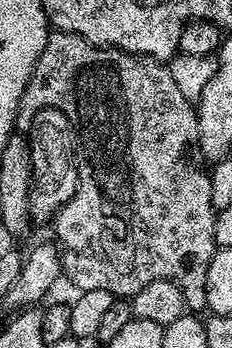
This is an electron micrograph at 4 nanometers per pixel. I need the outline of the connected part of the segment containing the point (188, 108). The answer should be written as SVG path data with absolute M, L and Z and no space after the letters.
M51 31L48 42L40 54L40 58L34 67L32 78L20 98L18 107L17 127L29 130L34 121L34 115L45 108L60 110L70 120L76 133L76 144L80 149L80 156L86 159L86 168L79 175L76 194L72 194L65 206L57 212L52 221L54 232L58 235L57 247L62 257L62 275L68 281L75 284L78 292L88 290L108 290L116 298L129 298L135 296L144 286L148 286L157 280L164 280L175 284L182 292L182 300L186 303L191 313L198 314L206 308L206 275L208 274L208 262L212 262L216 245L214 242L214 218L216 210L212 206L212 182L209 171L203 170L193 176L190 168L186 165L186 151L195 147L198 138L198 113L195 105L180 89L172 78L169 67L157 60L143 59L134 56L131 52L121 52L119 48L99 48L97 44L88 42L71 32Z

